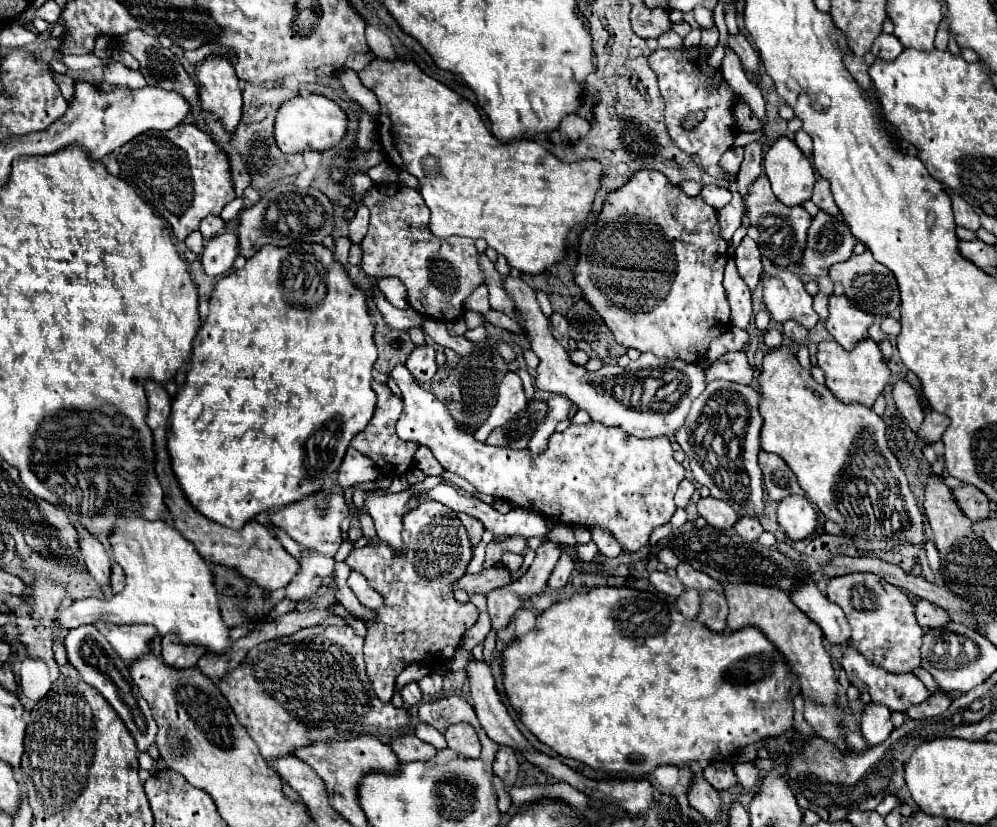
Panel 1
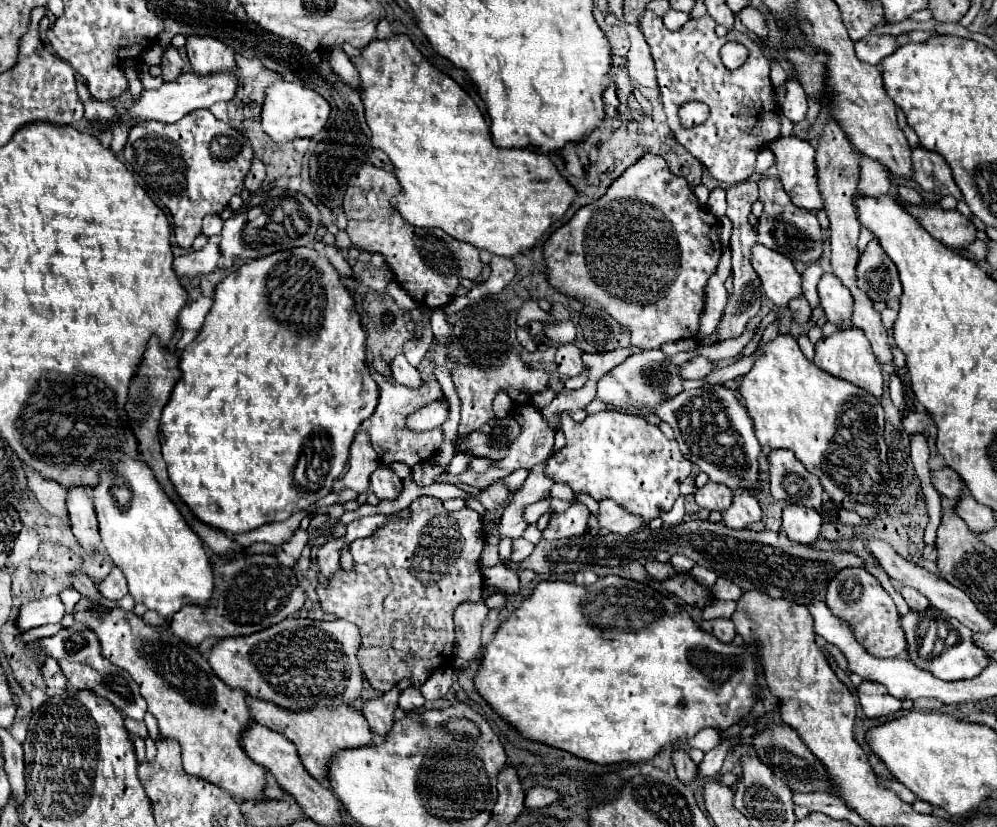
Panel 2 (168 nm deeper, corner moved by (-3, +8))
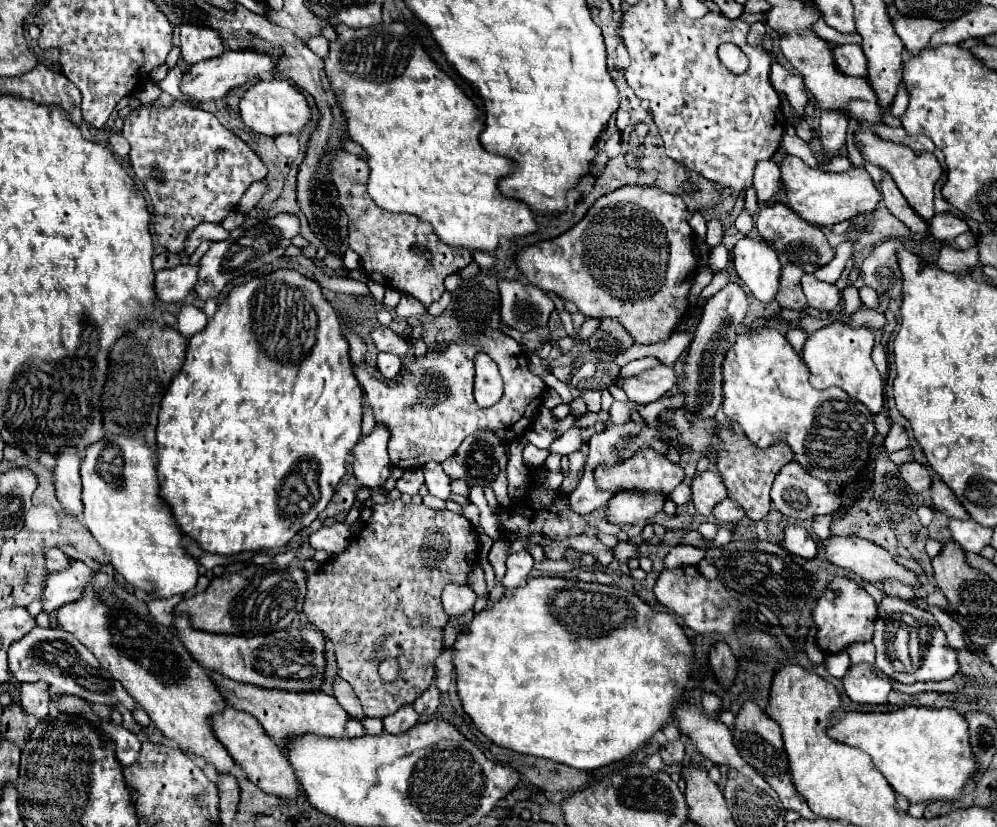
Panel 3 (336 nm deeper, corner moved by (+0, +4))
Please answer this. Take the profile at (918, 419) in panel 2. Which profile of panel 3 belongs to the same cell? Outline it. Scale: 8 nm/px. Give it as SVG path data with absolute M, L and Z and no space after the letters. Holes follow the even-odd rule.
M894 423L894 425L890 427L886 439L884 439L884 447L886 447L888 451L898 451L898 449L908 447L908 443L910 443L910 441L908 441L908 433L906 433L906 429L904 429L902 425Z

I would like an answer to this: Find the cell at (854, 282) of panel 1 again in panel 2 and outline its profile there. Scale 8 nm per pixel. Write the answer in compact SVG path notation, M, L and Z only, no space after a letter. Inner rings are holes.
M873 239L867 245L867 249L861 253L857 265L857 279L859 279L859 287L873 301L889 301L901 295L897 267L889 259L889 255L885 255L877 239Z

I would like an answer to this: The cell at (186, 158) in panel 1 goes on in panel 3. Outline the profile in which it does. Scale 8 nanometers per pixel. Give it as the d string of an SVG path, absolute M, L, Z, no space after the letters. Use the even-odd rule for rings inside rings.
M174 101L168 109L140 107L124 121L124 137L130 141L130 165L152 199L154 229L162 247L182 253L188 233L202 221L220 223L250 183L268 173L260 157L212 113Z

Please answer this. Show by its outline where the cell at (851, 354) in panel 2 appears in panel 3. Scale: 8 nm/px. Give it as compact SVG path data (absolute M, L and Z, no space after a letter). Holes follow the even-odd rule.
M830 323L808 335L802 359L810 369L810 383L818 389L840 387L850 397L864 403L872 413L878 413L884 405L884 379L872 363L874 335L868 327L850 329L846 323Z

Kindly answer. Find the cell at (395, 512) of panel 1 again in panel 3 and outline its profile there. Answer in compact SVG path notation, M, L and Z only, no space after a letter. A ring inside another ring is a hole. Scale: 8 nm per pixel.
M376 425L374 431L358 441L356 449L352 451L352 467L354 467L354 477L360 481L364 487L380 489L390 473L392 473L392 463L386 451L390 433L386 427Z

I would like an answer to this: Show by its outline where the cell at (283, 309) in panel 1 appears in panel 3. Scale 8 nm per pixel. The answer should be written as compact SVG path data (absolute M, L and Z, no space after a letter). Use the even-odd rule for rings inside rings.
M282 267L264 275L250 277L248 281L232 287L232 291L218 305L214 317L208 319L208 325L188 341L184 367L170 383L158 415L156 439L158 439L160 495L170 505L182 533L194 537L204 551L218 555L284 547L296 535L298 529L308 527L318 517L318 513L326 509L328 501L334 495L336 485L344 477L346 459L360 437L362 399L364 391L358 379L354 377L350 361L350 345L342 335L340 319L336 317L332 305L328 303L316 281L308 279L296 269Z

